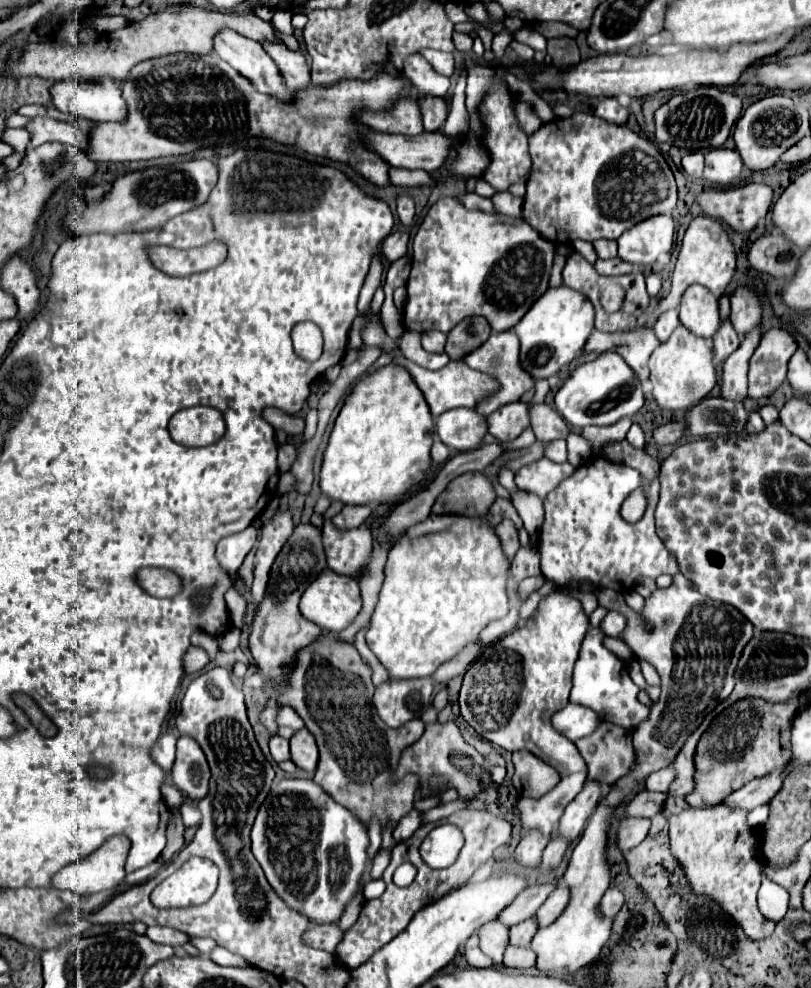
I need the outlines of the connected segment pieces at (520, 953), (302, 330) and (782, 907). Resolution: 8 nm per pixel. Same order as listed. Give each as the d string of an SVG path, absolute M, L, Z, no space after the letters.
M508 945L506 953L504 953L504 965L510 967L510 969L526 971L526 969L536 965L536 953L530 947L512 947L512 945Z
M304 321L298 323L292 329L292 341L294 341L294 351L306 359L306 361L316 361L322 355L322 333L318 325Z
M762 875L760 891L758 891L758 907L764 917L772 921L780 921L782 915L786 915L786 901L788 901L788 891L774 881L770 881Z

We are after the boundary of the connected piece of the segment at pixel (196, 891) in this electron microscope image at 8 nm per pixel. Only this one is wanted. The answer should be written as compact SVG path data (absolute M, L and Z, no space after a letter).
M192 857L152 891L156 907L188 907L208 901L218 883L218 867L210 859Z

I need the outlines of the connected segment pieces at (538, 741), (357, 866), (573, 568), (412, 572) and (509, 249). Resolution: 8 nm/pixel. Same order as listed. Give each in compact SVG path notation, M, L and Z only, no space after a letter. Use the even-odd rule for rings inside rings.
M550 593L550 595L542 597L536 613L526 621L524 627L514 629L510 635L506 635L498 641L500 647L514 649L522 657L524 687L518 697L516 709L504 727L500 727L498 731L492 731L494 719L480 721L480 723L484 723L484 727L488 727L488 731L480 731L482 737L486 737L494 745L498 745L510 753L528 749L536 757L546 761L548 765L556 767L560 771L560 775L568 775L568 773L586 769L584 759L580 757L576 745L552 727L552 715L568 703L568 695L572 689L572 669L578 659L580 643L586 635L588 625L590 625L588 617L582 611L582 605L578 599L572 599L562 593Z
M282 779L272 787L270 795L262 803L250 839L252 853L264 869L268 883L292 909L306 915L314 923L332 923L340 919L344 905L360 887L360 879L368 861L366 825L356 815L352 815L346 807L340 807L340 803L336 803L310 779Z
M592 455L574 475L564 479L544 499L544 525L538 533L538 553L542 557L542 575L556 587L572 581L588 581L598 589L626 593L638 577L660 577L664 573L680 573L676 557L670 555L654 531L654 507L660 491L658 477L644 479L634 467L612 463L602 455ZM642 489L648 507L638 523L626 523L618 515L618 507L628 493Z
M430 515L426 521L412 525L406 537L398 541L388 553L384 567L384 585L380 589L380 599L366 631L368 647L388 669L390 677L430 677L436 667L452 659L464 645L474 641L490 621L504 617L508 613L508 565L510 563L500 549L500 541L494 529L484 527L482 519Z
M438 199L424 217L412 241L412 271L406 283L408 299L404 305L404 325L408 331L442 331L448 333L464 317L482 315L488 319L492 331L512 329L526 311L548 289L548 277L554 259L554 243L540 237L528 223L486 215L482 211L468 211L456 199Z

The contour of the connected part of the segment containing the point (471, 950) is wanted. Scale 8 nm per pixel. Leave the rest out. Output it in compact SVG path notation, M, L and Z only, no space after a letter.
M472 935L472 939L468 939L466 943L466 961L472 965L472 967L492 967L492 959L488 959L488 955L484 955L480 951L480 945L478 945L478 935Z

